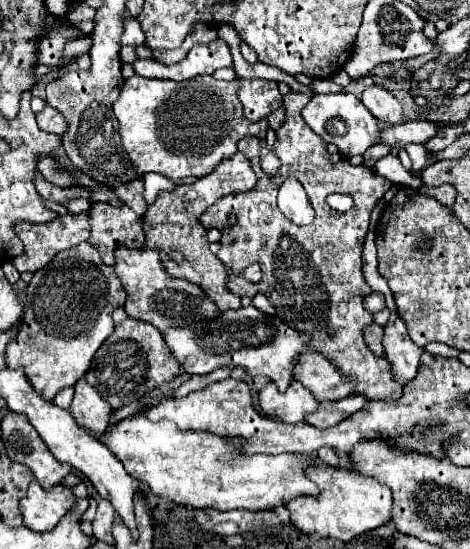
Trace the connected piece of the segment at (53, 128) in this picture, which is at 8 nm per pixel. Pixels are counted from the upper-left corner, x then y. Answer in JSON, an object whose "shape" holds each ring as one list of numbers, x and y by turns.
{"shape":[[46,105,40,113,36,113,36,121,38,121,38,127,48,133,56,133,56,135,66,133,66,119,62,117,62,113,58,113,58,109,50,105]]}

